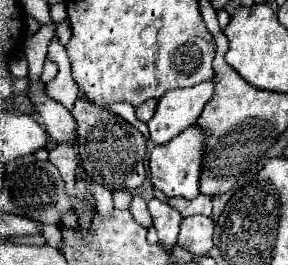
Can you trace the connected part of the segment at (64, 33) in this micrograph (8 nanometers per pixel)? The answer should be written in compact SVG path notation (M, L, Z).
M68 18L57 24L56 32L59 36L59 41L63 46L66 46L72 36L72 30Z

